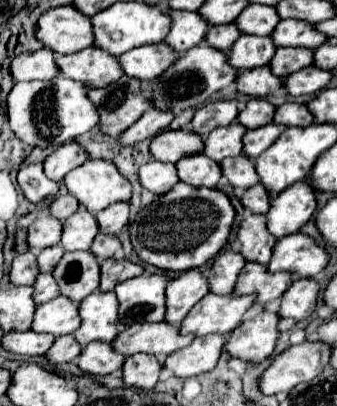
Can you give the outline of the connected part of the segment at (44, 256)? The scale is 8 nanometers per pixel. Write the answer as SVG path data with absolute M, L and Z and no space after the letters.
M55 245L55 247L47 247L43 251L37 253L37 265L39 265L39 271L41 273L51 273L53 267L59 263L59 259L63 257L63 247L61 245Z

